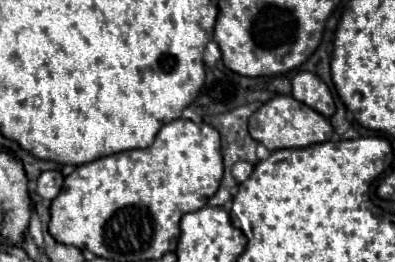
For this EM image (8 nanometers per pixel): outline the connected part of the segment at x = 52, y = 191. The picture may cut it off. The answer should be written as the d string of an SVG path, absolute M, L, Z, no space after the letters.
M43 172L37 180L37 194L45 200L53 200L63 186L63 174L61 172Z

